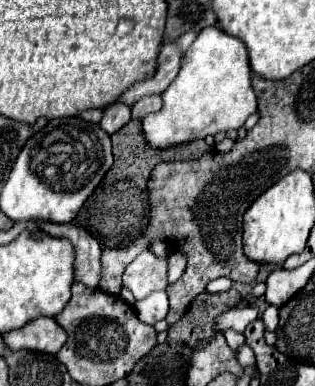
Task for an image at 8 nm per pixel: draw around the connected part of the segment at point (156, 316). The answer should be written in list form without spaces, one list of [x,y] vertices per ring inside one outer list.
[[[159,290],[159,292],[153,292],[149,294],[147,298],[143,300],[137,300],[133,304],[135,312],[137,312],[137,318],[143,322],[143,324],[155,324],[157,320],[163,320],[167,310],[169,310],[169,302],[167,302],[167,292],[165,290]]]

